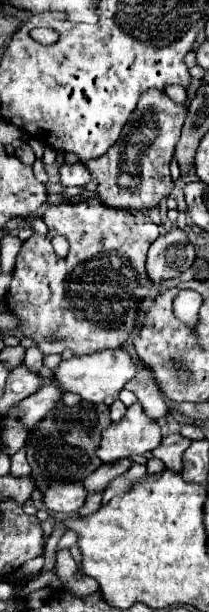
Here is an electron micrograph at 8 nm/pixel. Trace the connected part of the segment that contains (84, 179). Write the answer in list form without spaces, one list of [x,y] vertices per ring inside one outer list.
[[[62,164],[60,168],[60,182],[64,186],[84,186],[90,182],[90,170],[86,170],[86,164]]]

